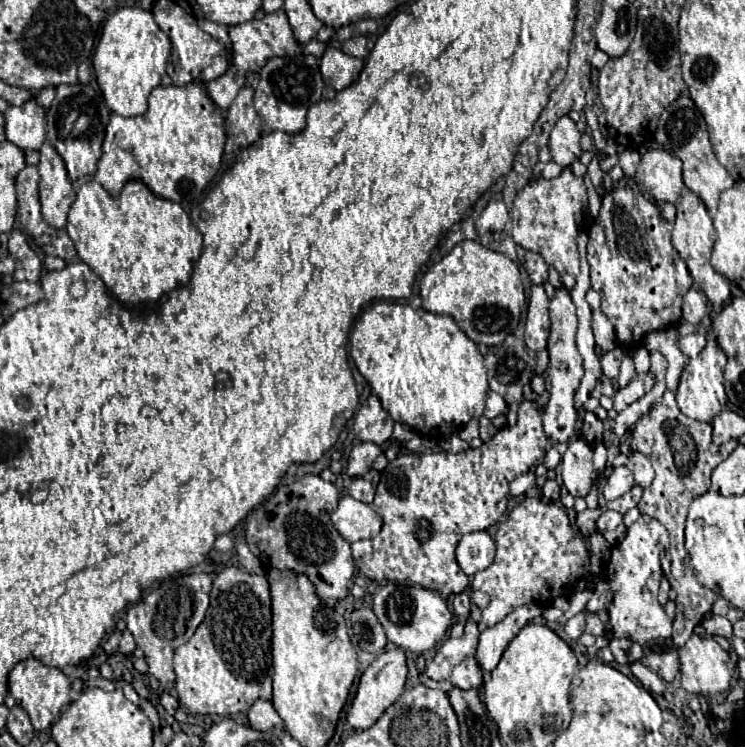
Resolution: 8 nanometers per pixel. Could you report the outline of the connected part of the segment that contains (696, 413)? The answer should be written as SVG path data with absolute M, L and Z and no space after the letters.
M710 337L706 347L692 359L688 359L688 365L682 371L680 385L676 391L678 407L684 415L696 421L710 423L726 405L726 393L724 393L724 367L726 367L726 355L720 351L718 343Z

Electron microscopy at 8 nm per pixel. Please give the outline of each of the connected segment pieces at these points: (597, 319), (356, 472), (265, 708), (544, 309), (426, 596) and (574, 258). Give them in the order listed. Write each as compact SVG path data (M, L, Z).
M600 309L592 311L592 331L594 331L594 339L596 345L604 351L612 351L614 347L618 347L616 341L616 331L612 327L612 323L606 319L606 315Z
M370 441L358 443L358 445L352 449L350 457L348 457L346 473L348 473L350 477L360 477L360 475L364 475L380 453L382 453L382 451L380 451L380 447L378 447L376 443L370 443Z
M258 699L248 711L246 711L246 719L248 719L248 725L256 731L268 731L272 729L274 725L282 725L278 713L274 711L272 703L270 701L262 701Z
M532 287L532 295L528 303L528 317L526 317L526 331L524 331L524 341L528 349L532 351L546 349L548 305L550 305L550 299L544 293L544 287Z
M396 583L384 585L372 599L372 611L382 623L390 643L408 649L416 655L440 645L446 637L448 627L452 625L452 613L446 601L436 591L412 585L396 585Z
M564 167L564 171L554 179L538 177L536 181L520 189L510 209L514 243L524 247L526 251L542 255L546 265L552 265L560 273L566 291L572 291L572 287L576 285L576 275L580 271L576 239L580 233L580 219L586 207L588 195L582 177L576 177L570 167Z

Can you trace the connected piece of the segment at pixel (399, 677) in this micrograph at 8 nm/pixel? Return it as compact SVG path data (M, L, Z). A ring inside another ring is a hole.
M392 649L392 651L384 651L382 655L378 655L370 667L364 671L360 685L358 685L358 693L352 701L352 707L348 711L348 725L352 729L368 729L372 727L380 715L398 701L398 697L404 691L404 683L408 677L408 665L406 665L406 655L402 649Z

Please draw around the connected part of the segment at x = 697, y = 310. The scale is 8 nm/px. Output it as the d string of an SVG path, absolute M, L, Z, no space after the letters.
M690 289L684 295L684 303L682 303L681 317L683 321L689 322L694 325L699 325L702 317L706 316L707 299L704 297L702 291Z

